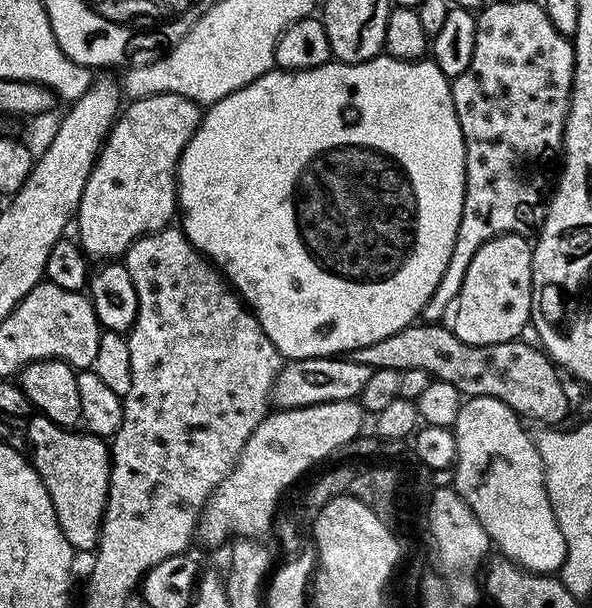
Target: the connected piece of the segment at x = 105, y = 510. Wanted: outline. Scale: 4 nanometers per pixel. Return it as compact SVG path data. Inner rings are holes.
M37 413L27 425L28 438L36 445L34 465L50 492L68 543L76 552L95 551L109 513L110 491L114 486L114 458L112 462L108 455L109 443L91 432L67 430L42 413Z

